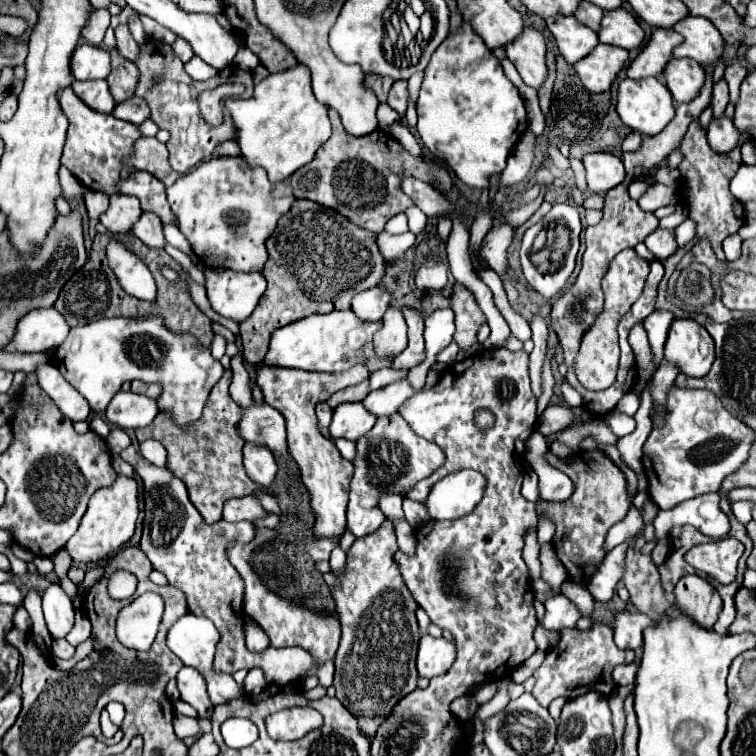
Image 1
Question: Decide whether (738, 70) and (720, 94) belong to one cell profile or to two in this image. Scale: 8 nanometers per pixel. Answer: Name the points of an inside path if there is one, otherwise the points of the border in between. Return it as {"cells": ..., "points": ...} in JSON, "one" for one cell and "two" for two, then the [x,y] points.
{"cells":"two","points":[[723,78],[725,78],[725,81],[727,82],[729,88],[730,101]]}

